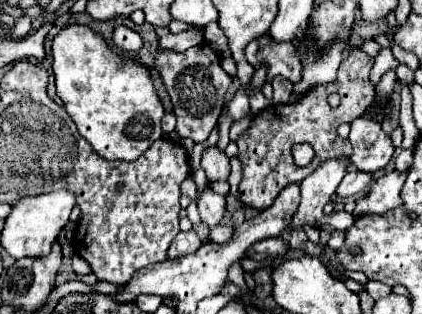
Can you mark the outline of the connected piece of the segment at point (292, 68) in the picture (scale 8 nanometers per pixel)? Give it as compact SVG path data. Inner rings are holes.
M264 34L260 38L254 38L246 50L244 50L248 64L254 68L266 66L266 82L272 82L274 76L284 76L290 82L300 82L302 78L302 64L294 52L292 42L276 42L270 38L270 34Z

